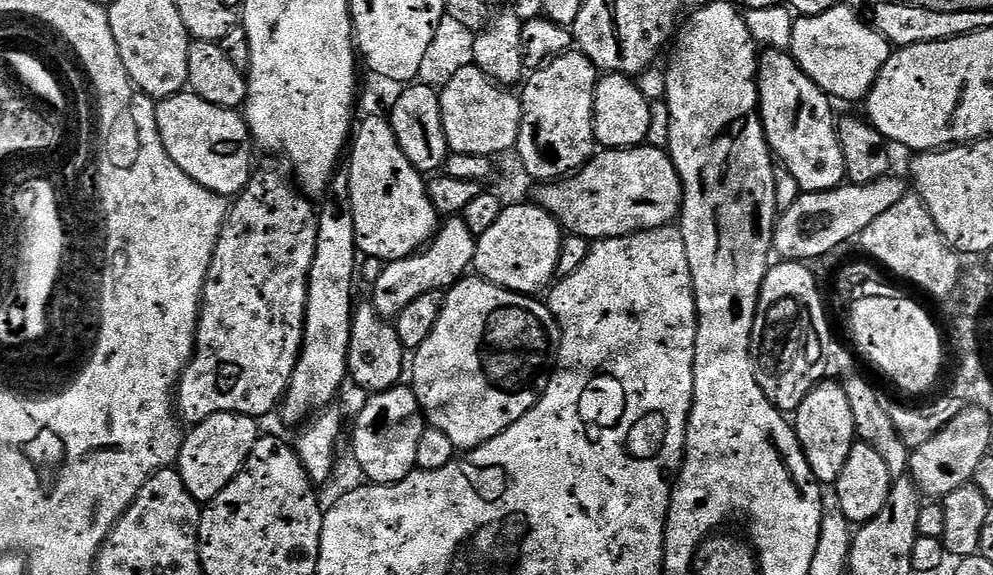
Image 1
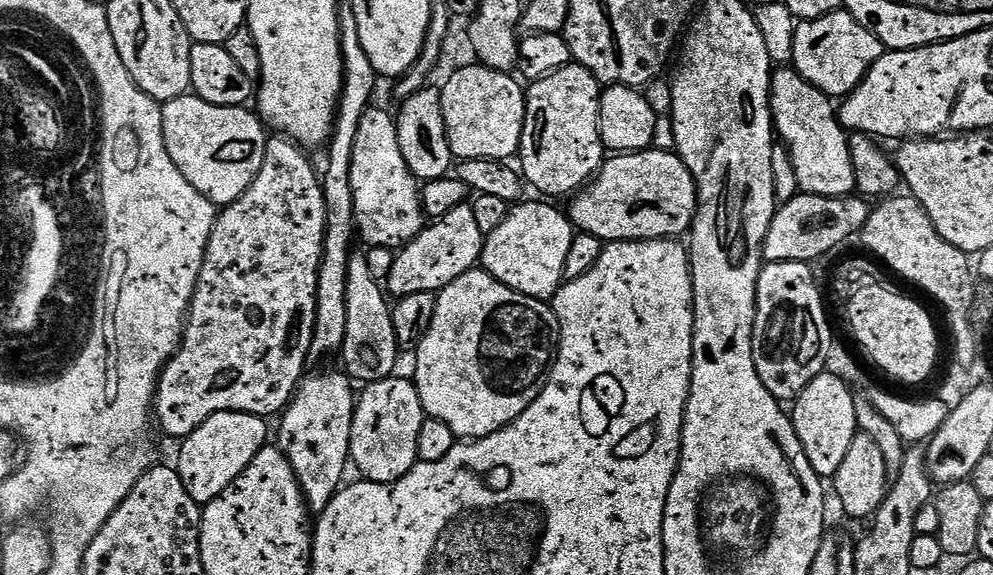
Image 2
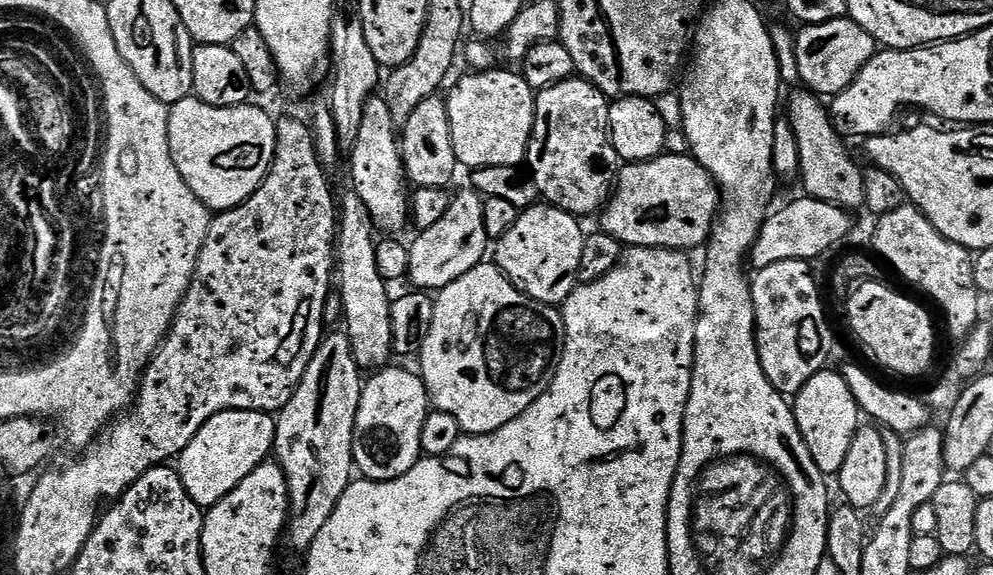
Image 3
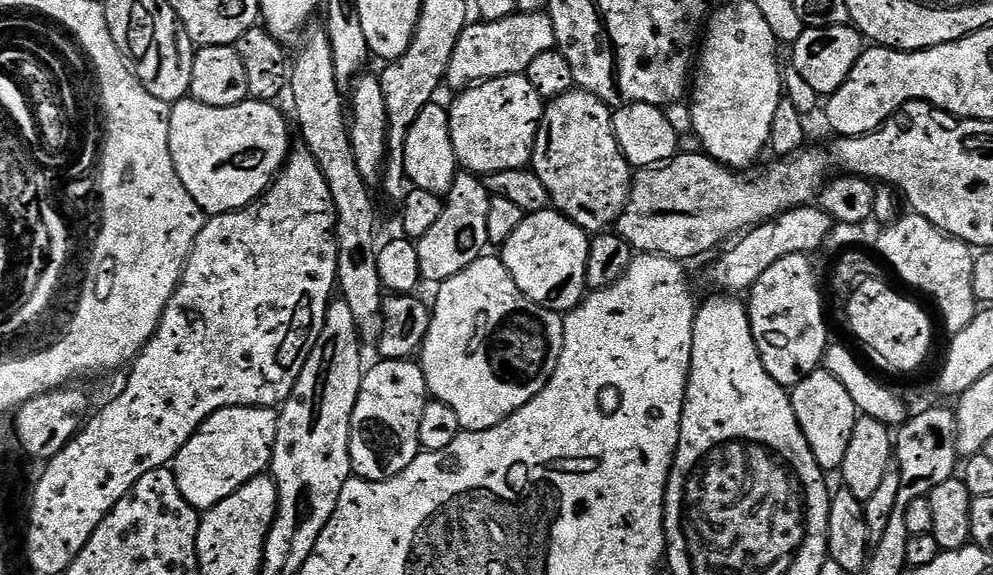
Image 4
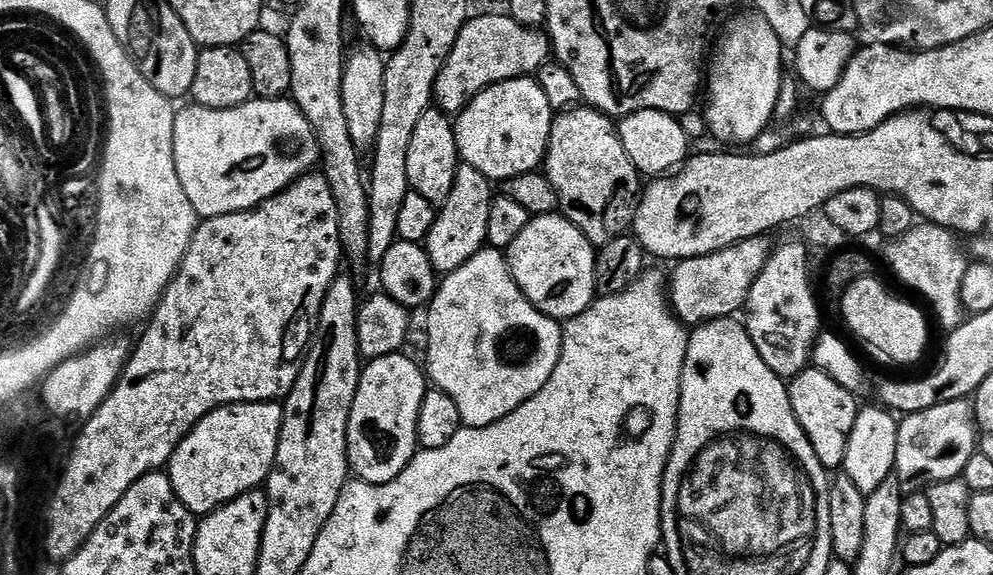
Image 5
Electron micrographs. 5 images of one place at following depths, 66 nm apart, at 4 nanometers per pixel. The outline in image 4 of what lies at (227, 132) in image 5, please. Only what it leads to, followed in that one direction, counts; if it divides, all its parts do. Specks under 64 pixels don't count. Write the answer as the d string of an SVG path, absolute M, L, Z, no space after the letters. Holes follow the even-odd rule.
M185 98L170 108L170 158L182 186L190 190L190 198L198 202L205 214L237 212L253 204L267 192L277 172L290 156L288 148L288 124L277 105L262 100L246 99L229 108L206 106L202 102Z

